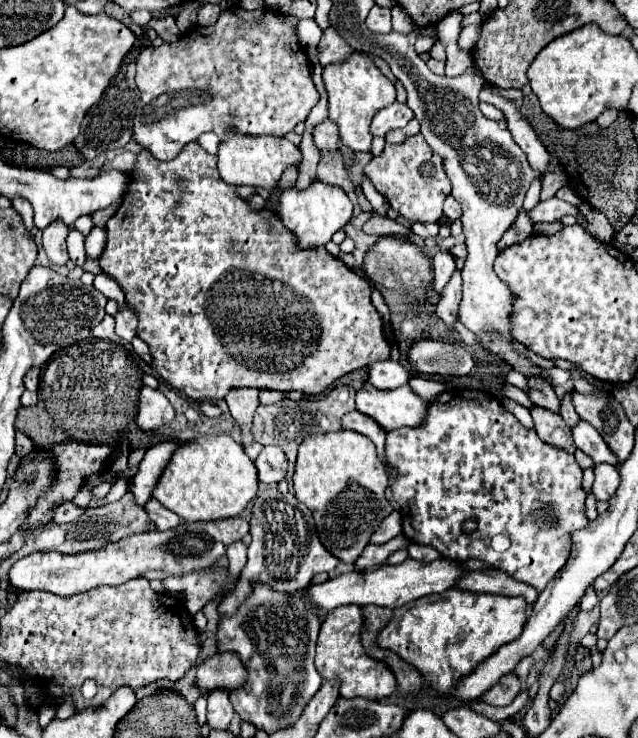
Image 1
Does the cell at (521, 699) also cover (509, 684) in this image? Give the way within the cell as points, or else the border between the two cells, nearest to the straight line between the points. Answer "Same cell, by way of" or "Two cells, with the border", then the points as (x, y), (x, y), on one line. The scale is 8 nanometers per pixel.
Two cells, with the border (479, 700), (493, 707), (504, 707), (512, 703), (515, 697), (524, 689)

